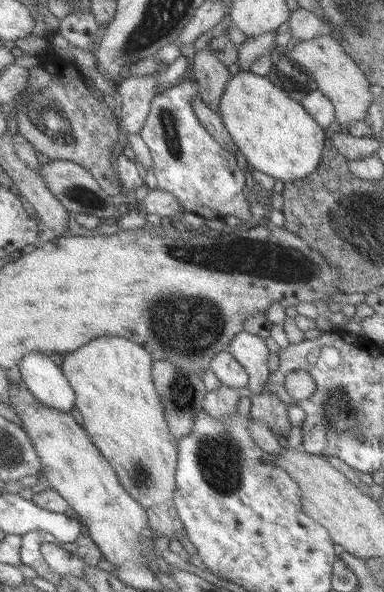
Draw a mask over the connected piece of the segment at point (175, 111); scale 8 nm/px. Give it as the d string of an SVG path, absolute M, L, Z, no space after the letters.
M193 79L175 83L166 90L160 90L150 101L150 108L143 126L137 133L145 143L156 188L172 194L183 208L204 219L221 219L232 215L240 222L250 219L250 204L242 193L248 176L236 165L230 155L198 123L192 108L192 100L198 98L198 88Z

